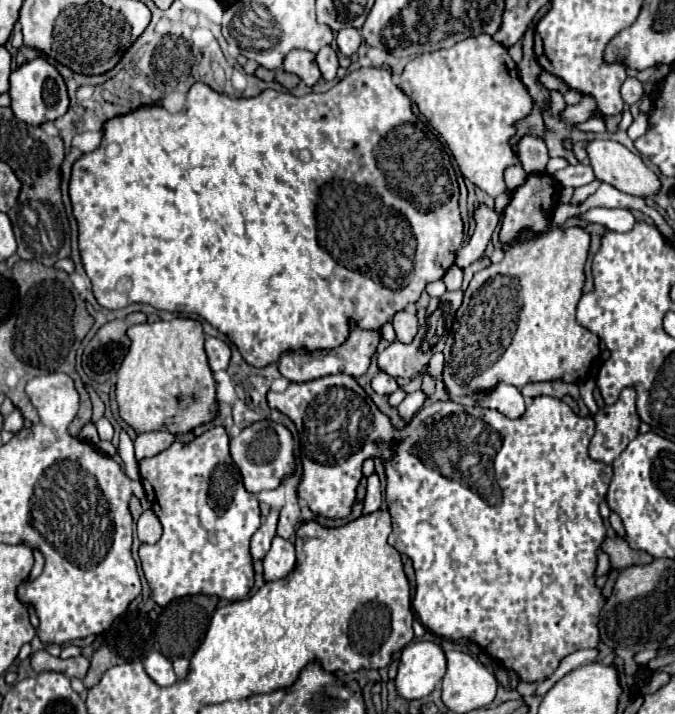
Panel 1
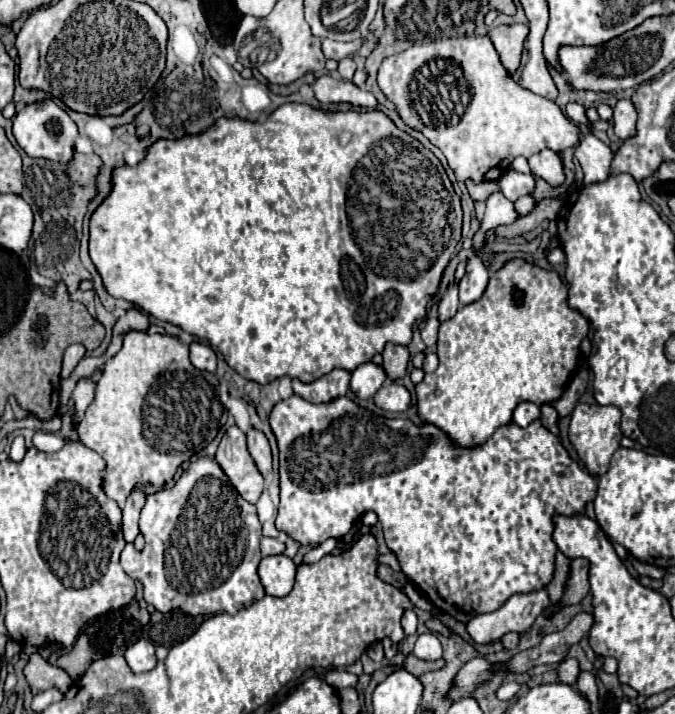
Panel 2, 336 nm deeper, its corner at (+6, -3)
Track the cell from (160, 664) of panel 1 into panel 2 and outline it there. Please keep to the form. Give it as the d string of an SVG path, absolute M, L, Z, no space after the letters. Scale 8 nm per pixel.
M138 640L134 642L126 652L124 658L128 662L128 666L134 672L148 672L156 666L156 654L154 654L154 646L148 640Z

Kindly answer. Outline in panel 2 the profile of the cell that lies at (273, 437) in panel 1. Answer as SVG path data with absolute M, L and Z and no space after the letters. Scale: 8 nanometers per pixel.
M238 426L228 428L226 434L222 436L216 452L216 462L230 478L238 494L250 504L256 504L264 490L264 478L258 472L246 448L246 434Z

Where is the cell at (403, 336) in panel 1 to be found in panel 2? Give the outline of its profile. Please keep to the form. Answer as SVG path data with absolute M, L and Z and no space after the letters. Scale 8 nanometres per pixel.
M386 344L384 352L382 352L382 368L388 376L388 380L398 380L406 374L408 370L408 362L410 362L410 352L404 346L396 346L396 344Z

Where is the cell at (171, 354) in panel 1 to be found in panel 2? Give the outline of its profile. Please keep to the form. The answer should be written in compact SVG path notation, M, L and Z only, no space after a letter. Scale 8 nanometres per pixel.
M132 330L124 336L122 350L114 358L106 360L96 386L96 398L88 406L86 416L78 426L78 436L84 446L92 448L104 458L106 470L102 488L108 498L122 506L138 486L168 484L176 470L196 452L196 448L206 448L216 438L218 430L226 424L226 416L228 410L220 398L214 374L196 370L190 364L188 348L180 344L178 338L166 334L150 336L146 332Z

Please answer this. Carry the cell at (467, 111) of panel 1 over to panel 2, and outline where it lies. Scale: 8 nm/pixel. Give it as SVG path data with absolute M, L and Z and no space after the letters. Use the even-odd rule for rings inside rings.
M486 36L478 38L446 38L434 42L414 42L408 50L386 58L378 70L378 86L384 96L396 106L400 118L410 126L420 130L434 146L442 150L448 160L448 166L454 170L458 180L498 180L510 166L516 156L530 158L532 154L550 148L562 152L570 146L576 146L580 132L574 122L570 122L562 110L530 90L518 86L512 76L504 70L498 52ZM440 108L454 108L460 116L452 120L452 114L442 114Z

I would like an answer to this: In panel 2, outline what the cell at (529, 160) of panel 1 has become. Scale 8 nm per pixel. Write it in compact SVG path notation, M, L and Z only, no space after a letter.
M542 150L538 152L536 156L532 156L530 160L530 166L532 166L532 174L538 176L538 178L556 178L554 182L548 182L550 186L560 186L564 182L564 166L562 166L562 160L558 158L556 152L552 150Z

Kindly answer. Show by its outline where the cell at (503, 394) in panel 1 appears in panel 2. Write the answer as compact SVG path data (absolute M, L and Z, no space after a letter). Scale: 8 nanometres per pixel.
M520 402L518 408L514 410L514 422L522 428L538 418L540 418L540 406L534 402Z

